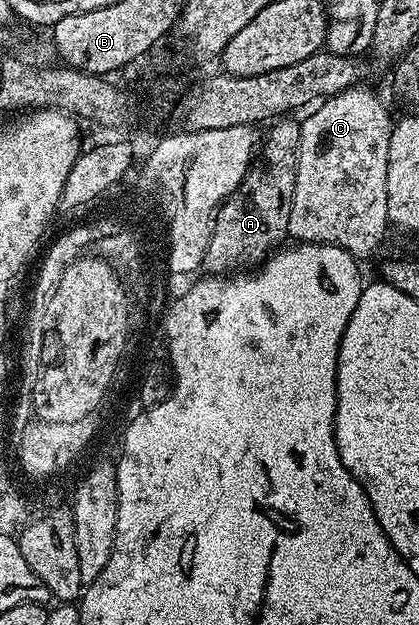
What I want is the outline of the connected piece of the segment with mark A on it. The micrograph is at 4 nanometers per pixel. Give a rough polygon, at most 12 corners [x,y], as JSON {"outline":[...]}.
{"outline":[[301,122],[270,125],[222,202],[210,275],[260,267],[286,241]]}

